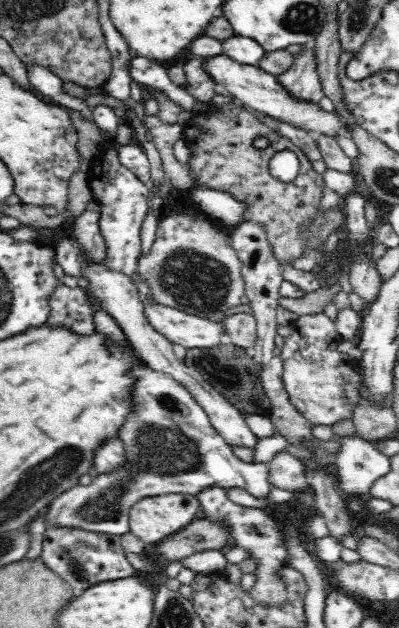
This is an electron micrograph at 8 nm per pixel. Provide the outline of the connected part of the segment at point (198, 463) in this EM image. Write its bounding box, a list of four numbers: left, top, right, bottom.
[45,275,272,536]

